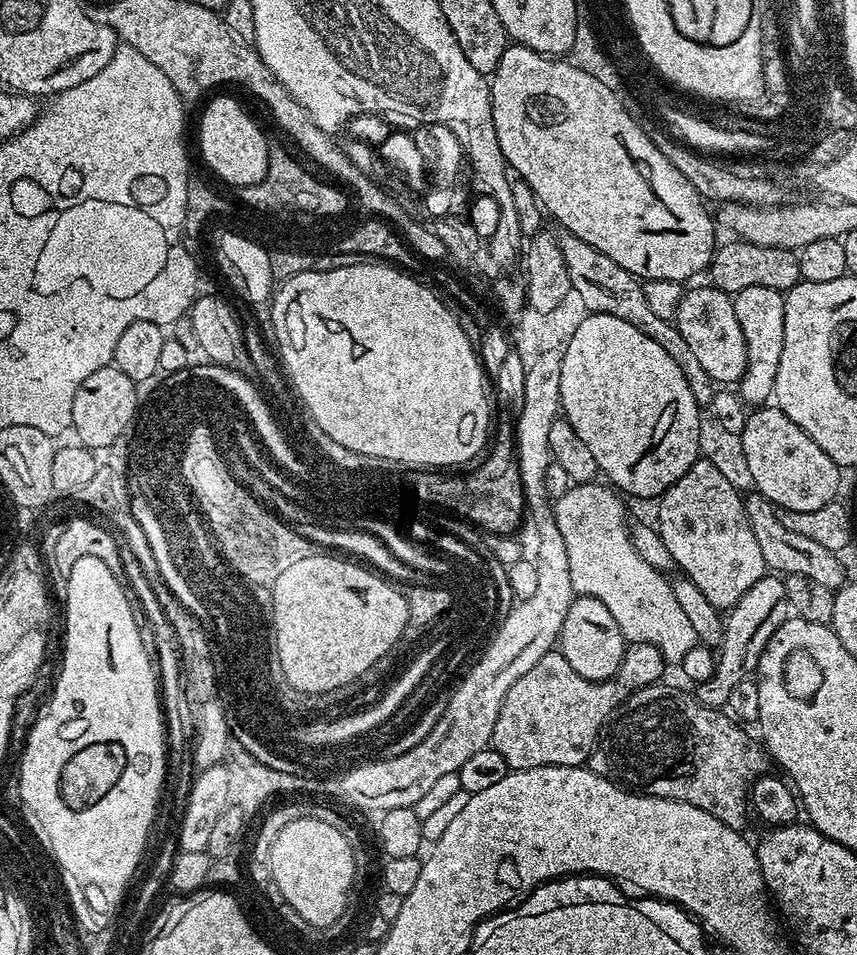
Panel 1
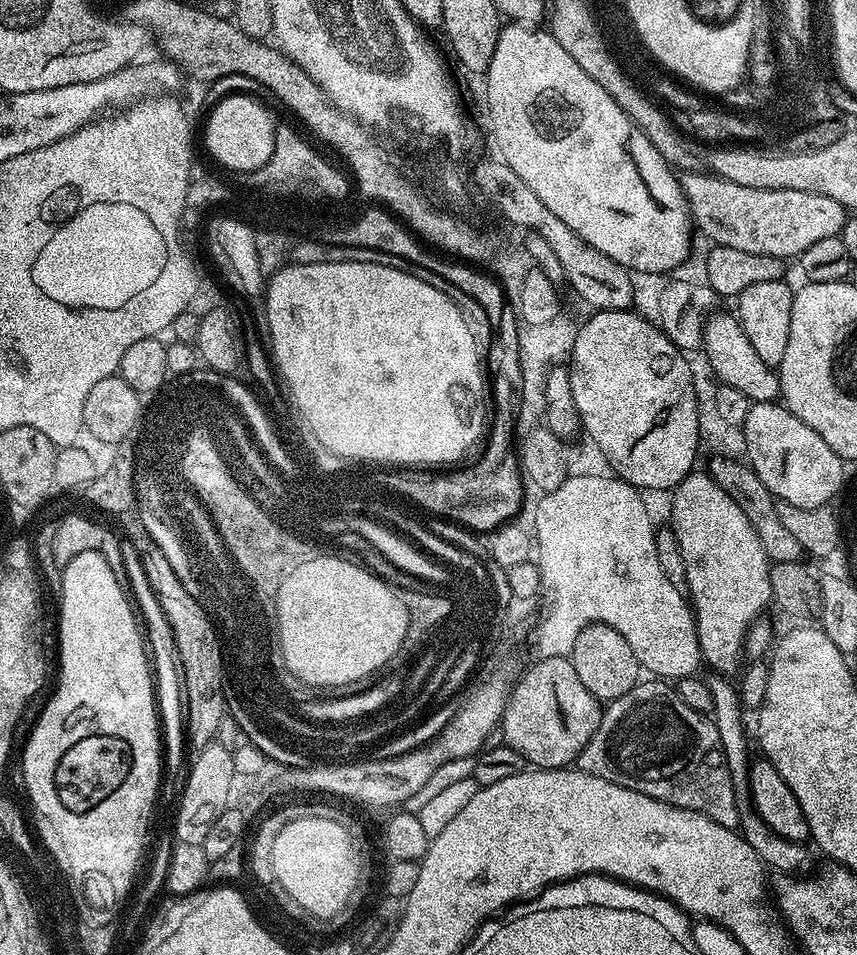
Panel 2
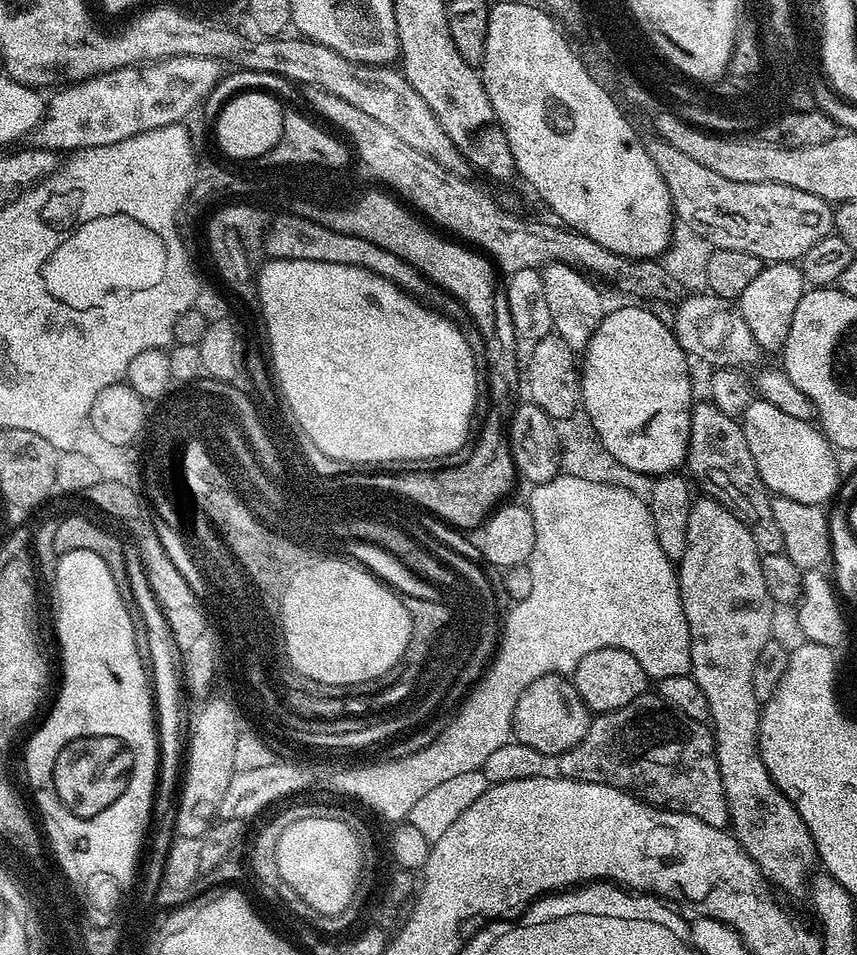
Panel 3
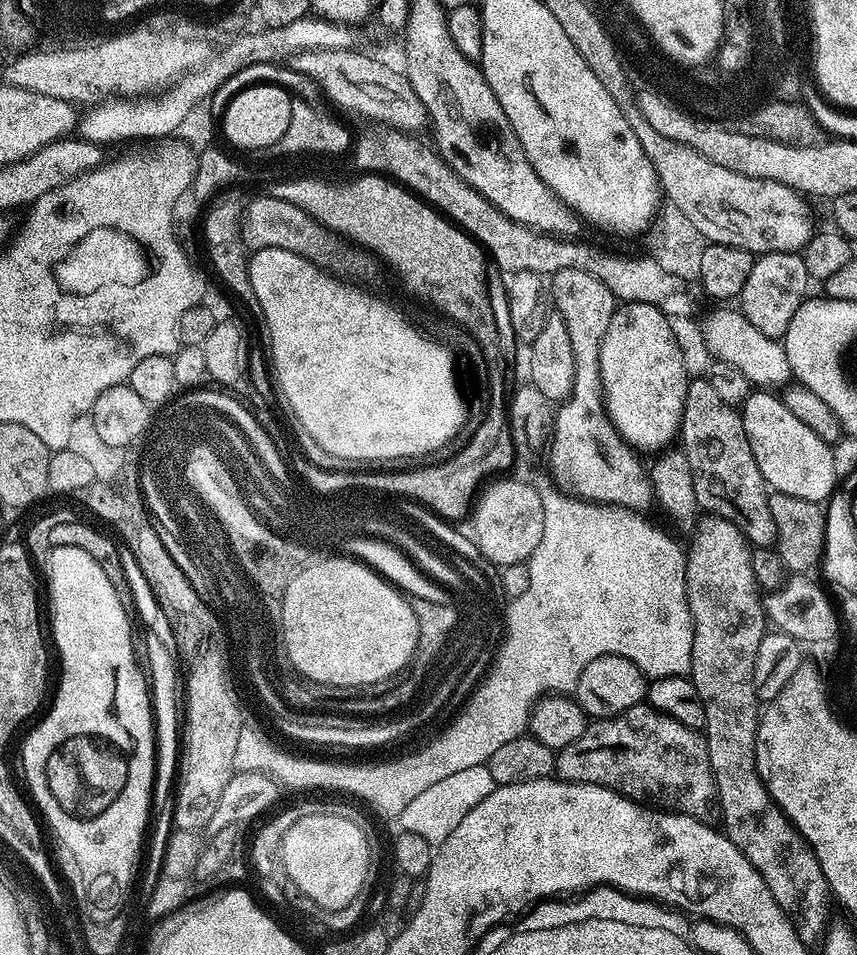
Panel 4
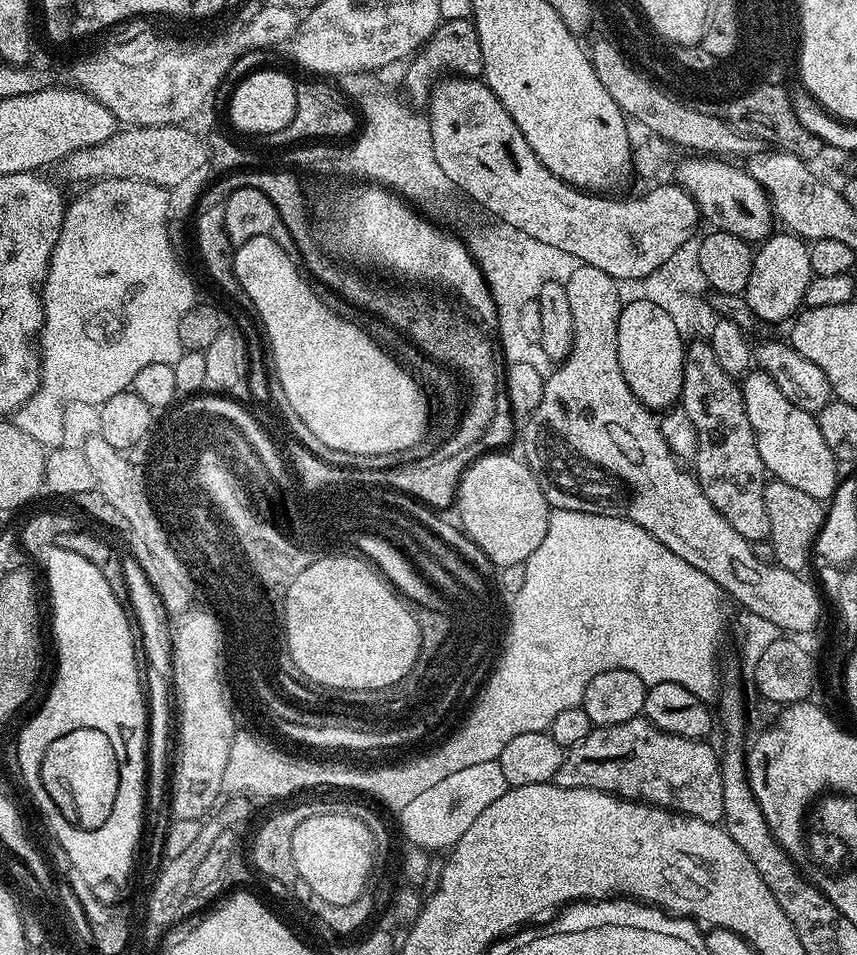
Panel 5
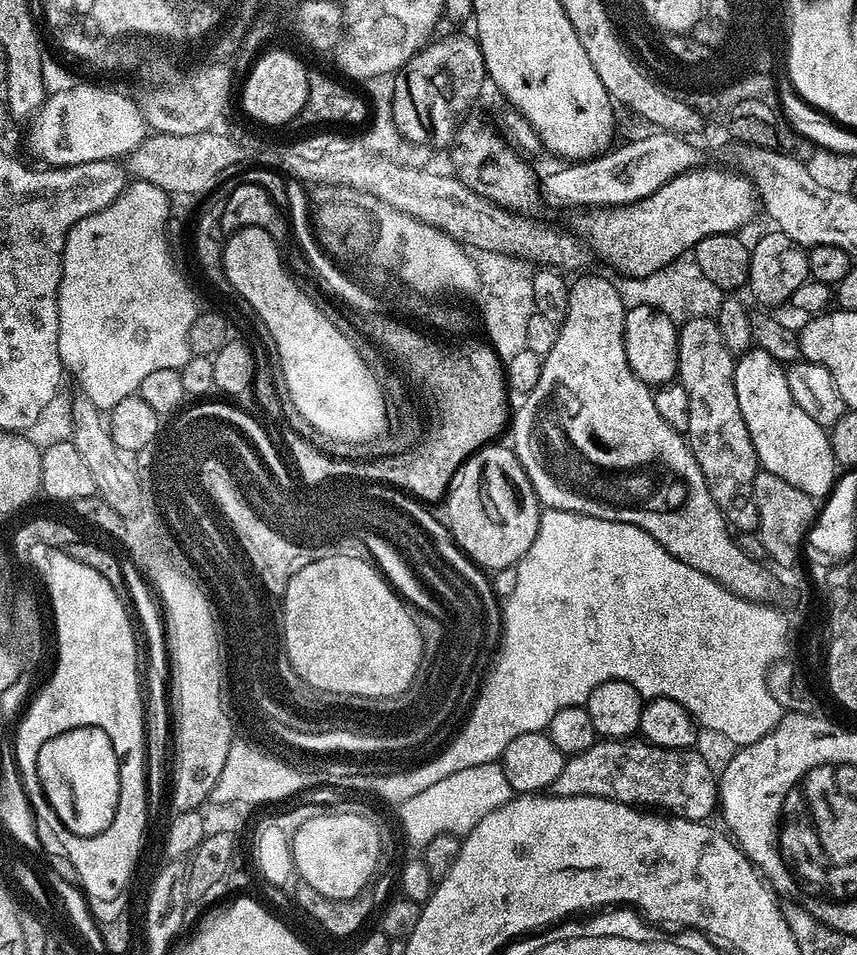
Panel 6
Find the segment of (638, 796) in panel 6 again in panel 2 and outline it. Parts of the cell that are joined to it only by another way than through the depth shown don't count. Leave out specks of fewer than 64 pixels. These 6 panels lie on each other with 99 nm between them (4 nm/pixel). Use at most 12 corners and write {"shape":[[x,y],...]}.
{"shape":[[663,679],[603,709],[574,764],[739,829],[714,720]]}

